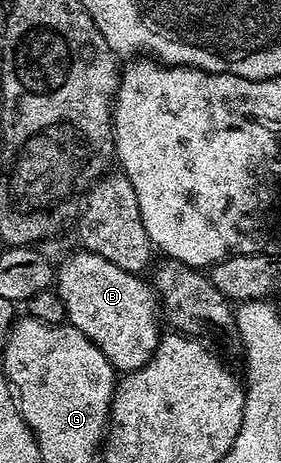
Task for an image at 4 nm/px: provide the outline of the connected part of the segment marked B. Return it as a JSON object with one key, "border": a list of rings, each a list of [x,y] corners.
{"border":[[[80,249],[80,254],[71,254],[57,266],[57,293],[64,302],[66,321],[88,338],[111,361],[119,372],[130,372],[141,368],[153,356],[159,344],[161,329],[161,303],[150,281],[142,282],[138,273],[125,271],[117,264],[110,263],[93,251]]]}

